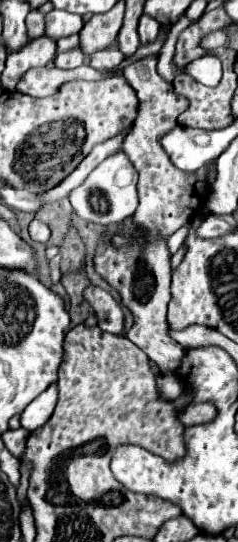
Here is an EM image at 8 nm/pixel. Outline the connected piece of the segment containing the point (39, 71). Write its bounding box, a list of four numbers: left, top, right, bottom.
[17,65,97,97]

